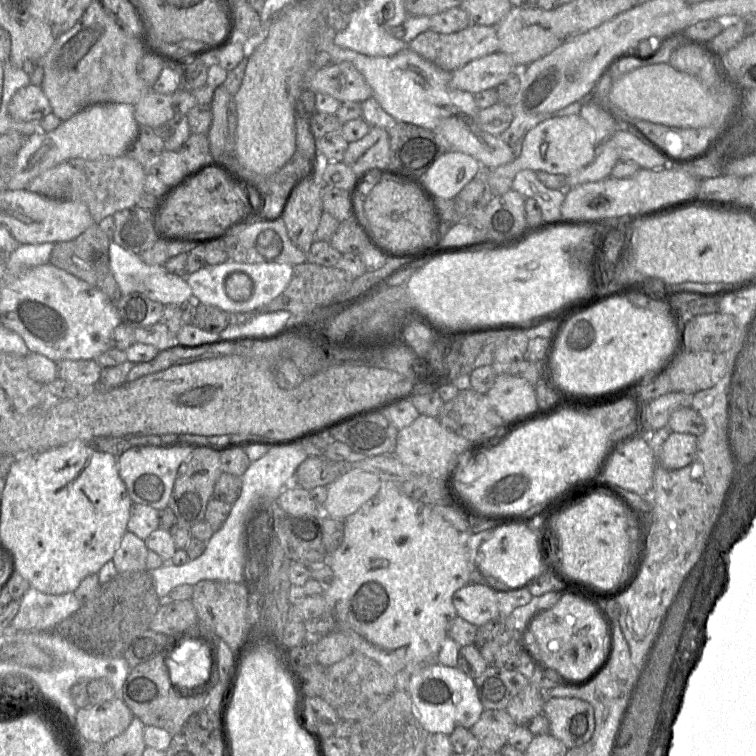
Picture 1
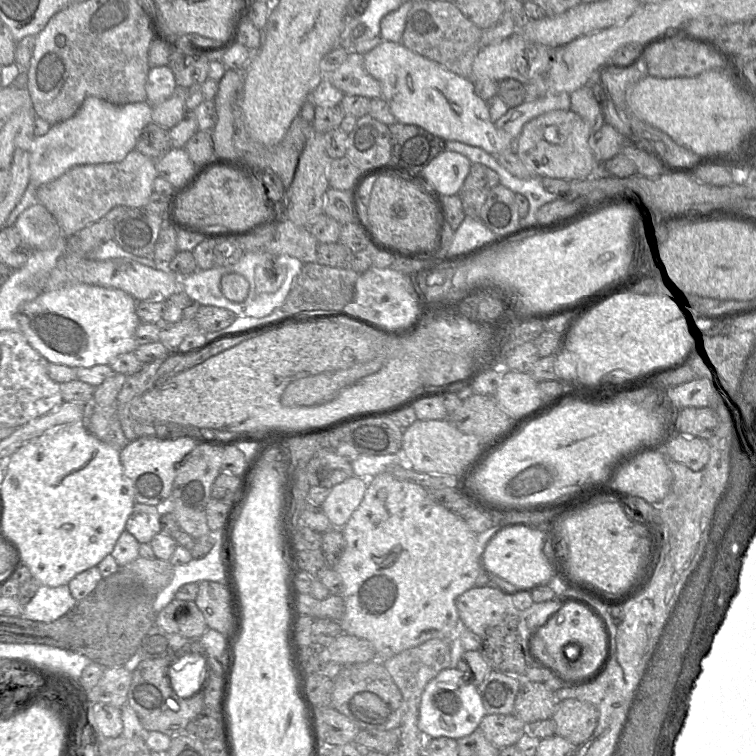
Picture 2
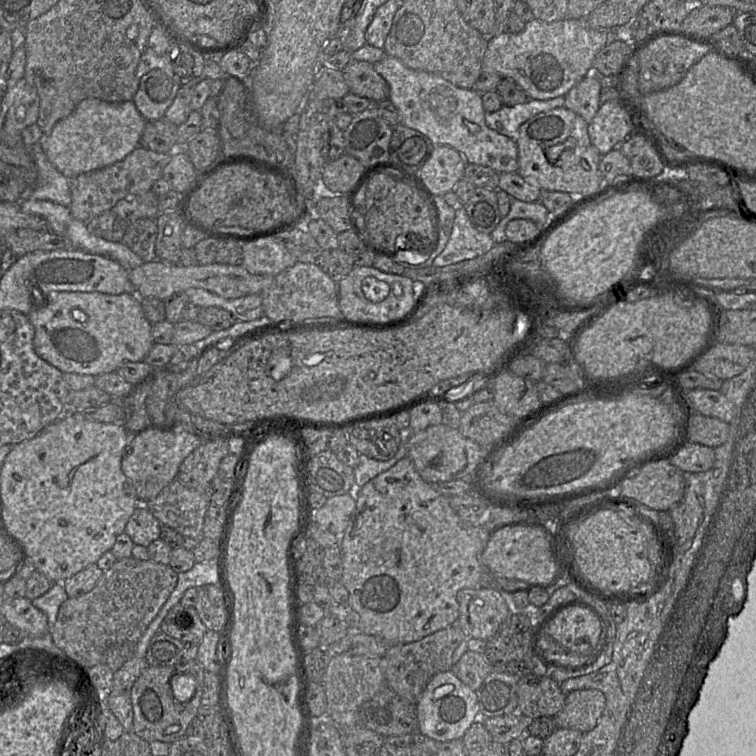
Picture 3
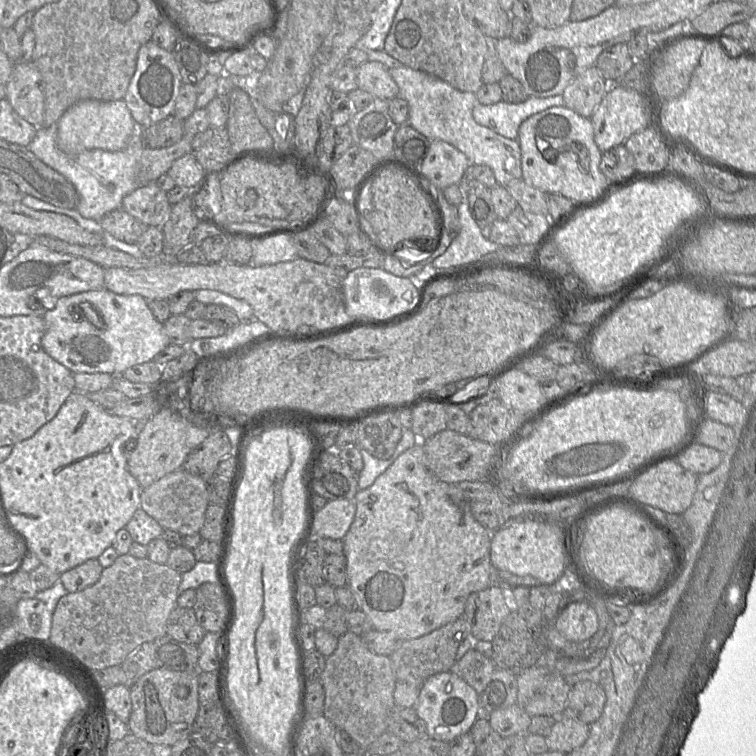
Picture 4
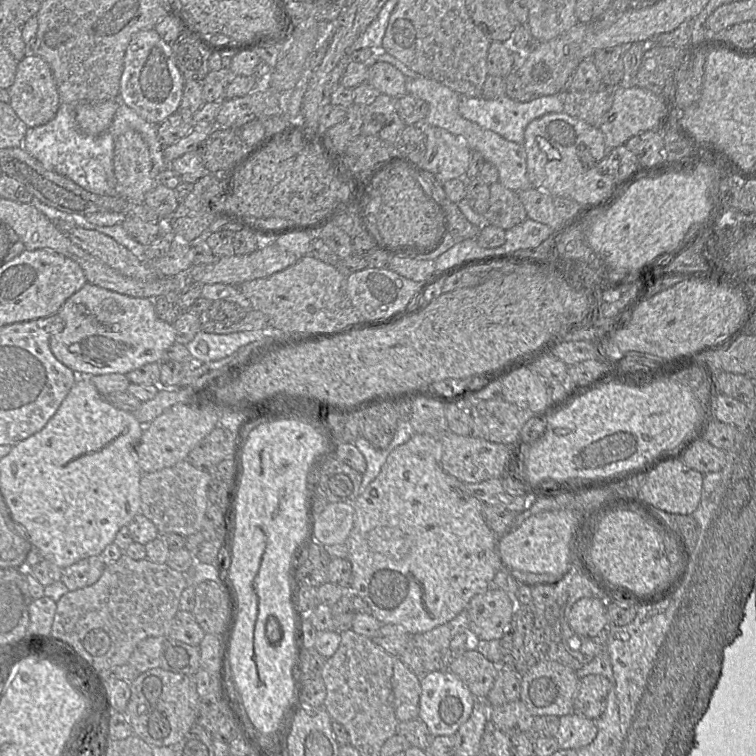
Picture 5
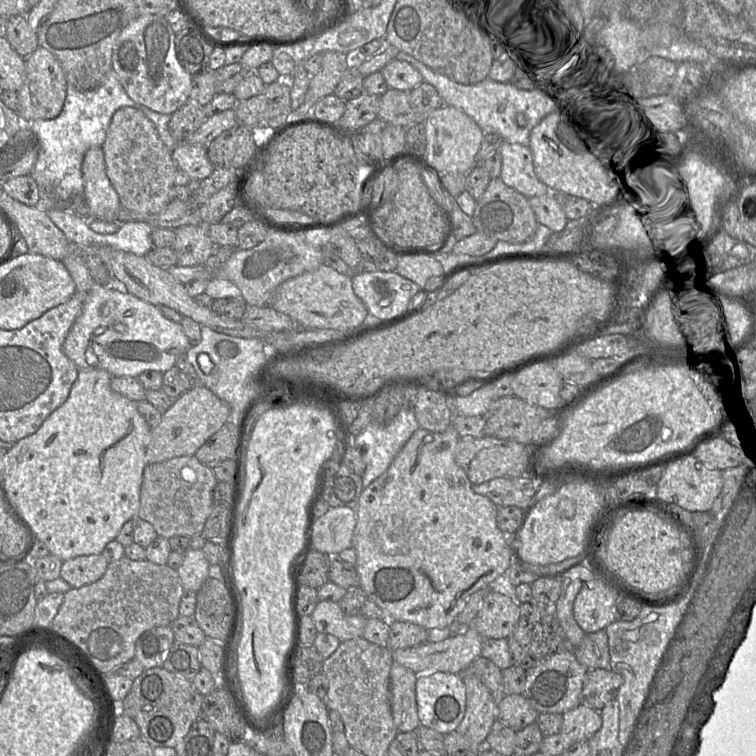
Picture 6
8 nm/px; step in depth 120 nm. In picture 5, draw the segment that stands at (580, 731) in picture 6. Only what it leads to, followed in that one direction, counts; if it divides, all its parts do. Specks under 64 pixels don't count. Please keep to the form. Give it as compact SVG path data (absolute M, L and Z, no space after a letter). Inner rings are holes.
M570 713L559 717L559 727L555 734L555 740L559 749L577 750L591 743L596 734L595 719Z

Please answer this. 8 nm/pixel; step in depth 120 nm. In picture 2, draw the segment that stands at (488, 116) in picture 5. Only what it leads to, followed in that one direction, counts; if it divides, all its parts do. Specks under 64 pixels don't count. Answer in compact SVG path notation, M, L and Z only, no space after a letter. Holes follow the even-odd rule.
M566 92L546 95L533 101L525 100L522 104L510 107L495 122L496 127L509 133L515 140L523 126L533 118L553 110L570 109L570 95Z

